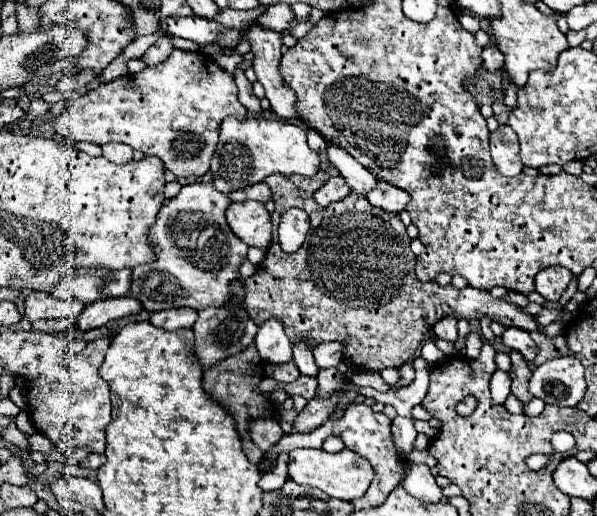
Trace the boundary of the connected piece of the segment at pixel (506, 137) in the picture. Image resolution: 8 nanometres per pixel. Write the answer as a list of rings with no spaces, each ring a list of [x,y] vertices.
[[[501,125],[495,133],[491,133],[491,157],[501,175],[515,177],[521,173],[523,163],[519,159],[519,141],[515,131],[509,125]]]

